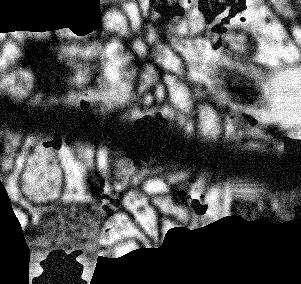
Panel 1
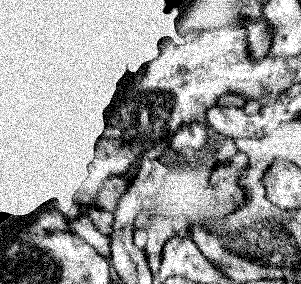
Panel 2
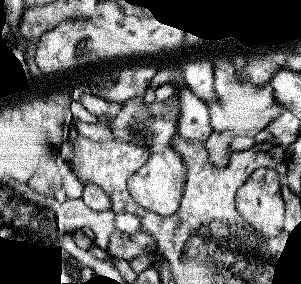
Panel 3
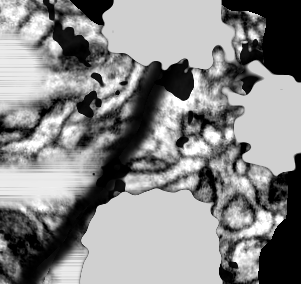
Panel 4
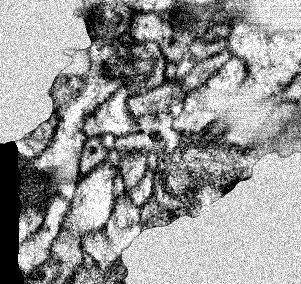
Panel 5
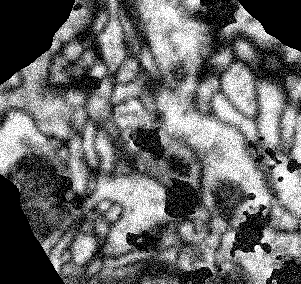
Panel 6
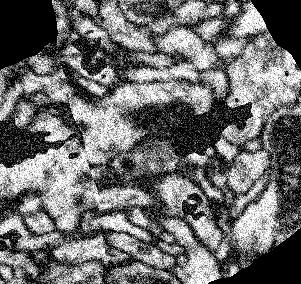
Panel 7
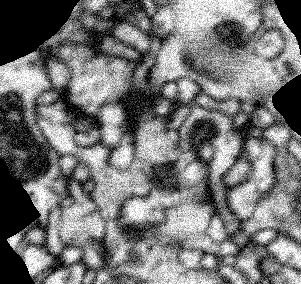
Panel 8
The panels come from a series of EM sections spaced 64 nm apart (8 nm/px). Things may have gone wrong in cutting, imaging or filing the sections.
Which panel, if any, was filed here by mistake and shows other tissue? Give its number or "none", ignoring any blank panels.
5

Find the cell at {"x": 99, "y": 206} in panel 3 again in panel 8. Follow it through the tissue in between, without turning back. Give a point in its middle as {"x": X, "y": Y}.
{"x": 121, "y": 156}

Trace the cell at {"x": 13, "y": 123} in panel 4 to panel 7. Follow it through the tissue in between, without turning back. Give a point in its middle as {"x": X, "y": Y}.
{"x": 213, "y": 28}

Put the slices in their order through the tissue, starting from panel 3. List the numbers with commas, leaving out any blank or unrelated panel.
3, 8, 1, 2, 4, 7, 6

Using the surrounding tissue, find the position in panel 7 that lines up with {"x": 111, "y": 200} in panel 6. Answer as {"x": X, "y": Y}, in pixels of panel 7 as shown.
{"x": 165, "y": 229}

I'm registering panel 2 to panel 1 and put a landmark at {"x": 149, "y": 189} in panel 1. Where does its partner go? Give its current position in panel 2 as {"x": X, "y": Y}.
{"x": 143, "y": 229}

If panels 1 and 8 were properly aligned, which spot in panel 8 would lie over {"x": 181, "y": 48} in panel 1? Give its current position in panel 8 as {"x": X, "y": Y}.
{"x": 260, "y": 73}

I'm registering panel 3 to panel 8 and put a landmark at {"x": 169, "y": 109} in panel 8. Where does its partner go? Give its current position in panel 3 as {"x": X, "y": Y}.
{"x": 86, "y": 127}

